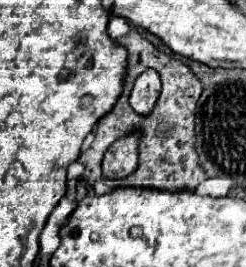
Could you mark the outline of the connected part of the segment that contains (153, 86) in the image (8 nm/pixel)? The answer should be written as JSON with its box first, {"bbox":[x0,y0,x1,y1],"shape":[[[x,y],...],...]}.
{"bbox":[130,70,160,114],"shape":[[[144,70],[130,92],[130,106],[138,114],[150,114],[160,96],[160,78],[154,70]]]}

